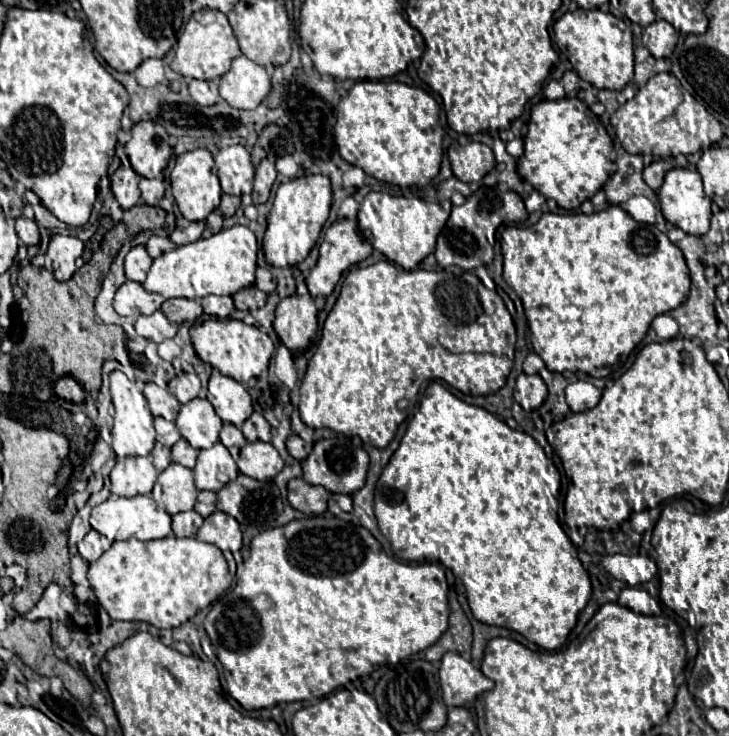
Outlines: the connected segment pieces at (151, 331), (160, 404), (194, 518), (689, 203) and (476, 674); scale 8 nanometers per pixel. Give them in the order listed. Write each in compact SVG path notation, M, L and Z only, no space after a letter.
M154 311L152 315L140 315L134 323L136 333L144 339L150 339L154 343L162 343L164 339L172 339L178 333L178 327L174 321L168 321L162 311Z
M146 383L144 397L146 397L146 401L150 405L150 411L154 415L164 417L166 421L174 421L176 419L176 415L180 411L180 403L170 391L158 387L156 383Z
M188 511L188 513L176 513L176 517L172 517L172 531L176 537L194 537L202 525L202 517L196 511Z
M682 167L670 169L664 177L662 187L658 189L658 201L660 201L664 219L670 221L672 225L680 227L688 235L704 235L709 230L712 201L706 197L706 193L702 189L702 177L698 171L690 171L690 169L682 169Z
M448 651L442 657L438 677L446 707L460 707L466 701L474 701L478 693L494 689L494 681L484 677L480 669L456 651Z

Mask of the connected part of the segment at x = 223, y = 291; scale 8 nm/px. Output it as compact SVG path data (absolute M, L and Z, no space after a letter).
M234 225L208 239L198 239L194 243L176 247L172 253L162 253L160 257L156 257L144 281L144 289L158 293L164 299L200 299L206 295L234 295L240 289L254 285L256 253L256 235L244 225Z

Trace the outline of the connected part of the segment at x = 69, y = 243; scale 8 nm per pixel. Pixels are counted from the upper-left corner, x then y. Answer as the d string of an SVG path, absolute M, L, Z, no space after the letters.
M54 235L46 251L46 267L54 273L58 281L68 281L76 271L76 257L82 255L84 243L78 237Z

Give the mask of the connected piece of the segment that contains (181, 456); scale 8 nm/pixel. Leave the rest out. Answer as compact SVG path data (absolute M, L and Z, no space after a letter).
M180 439L172 447L172 461L180 463L180 465L184 465L188 469L194 469L196 457L198 457L198 449L194 449L192 445L188 445L188 441L184 441L184 439Z

